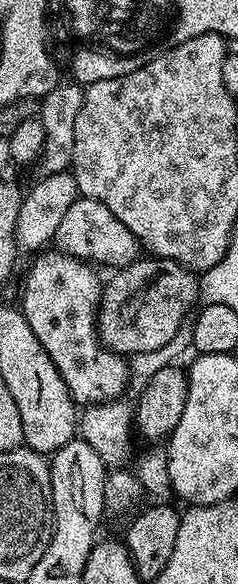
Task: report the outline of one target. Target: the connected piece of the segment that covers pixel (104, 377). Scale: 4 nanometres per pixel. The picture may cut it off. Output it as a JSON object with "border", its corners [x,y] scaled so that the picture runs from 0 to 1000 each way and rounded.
{"border":[[[176,430],[147,440],[160,442],[130,450],[126,462],[109,467],[84,517],[101,546],[118,546],[118,560],[134,560],[134,574],[168,580],[168,594],[185,594],[185,601],[202,601],[202,615],[235,622],[235,635],[252,635],[252,649],[269,649],[315,693],[374,697],[500,685],[525,675],[513,671],[525,670],[529,658],[550,658],[555,640],[534,613],[445,596],[412,577],[412,521],[429,515],[433,476],[395,469],[391,452],[294,440],[282,433]]]}

